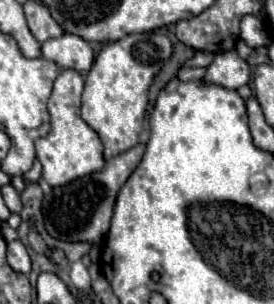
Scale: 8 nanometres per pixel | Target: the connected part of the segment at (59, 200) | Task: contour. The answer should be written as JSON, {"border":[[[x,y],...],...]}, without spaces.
{"border":[[[138,144],[110,160],[106,160],[106,166],[98,172],[92,172],[84,178],[78,178],[66,186],[52,188],[44,200],[42,200],[42,214],[44,214],[44,226],[48,234],[62,242],[94,242],[100,244],[106,238],[106,232],[110,228],[110,220],[114,214],[114,202],[122,188],[122,184],[128,180],[128,176],[134,172],[138,162],[144,154],[144,144]]]}

